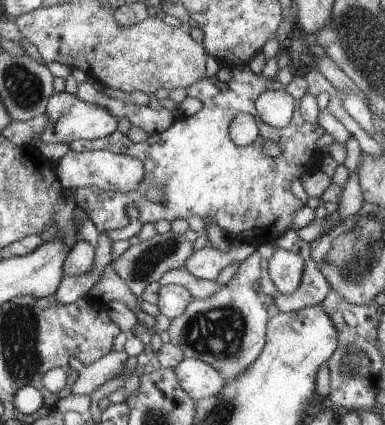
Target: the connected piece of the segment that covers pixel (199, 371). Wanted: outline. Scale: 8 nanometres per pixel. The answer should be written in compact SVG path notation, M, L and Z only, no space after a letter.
M185 358L174 370L183 391L195 401L218 396L226 384L220 371L201 360Z

